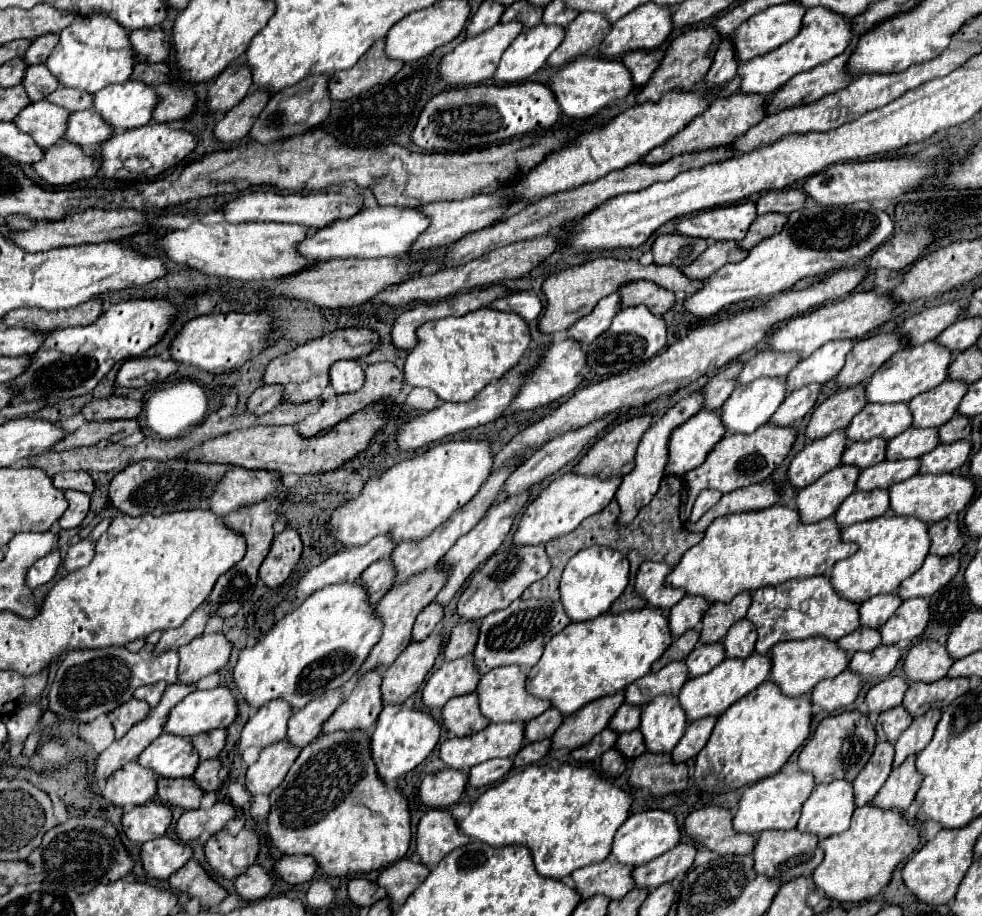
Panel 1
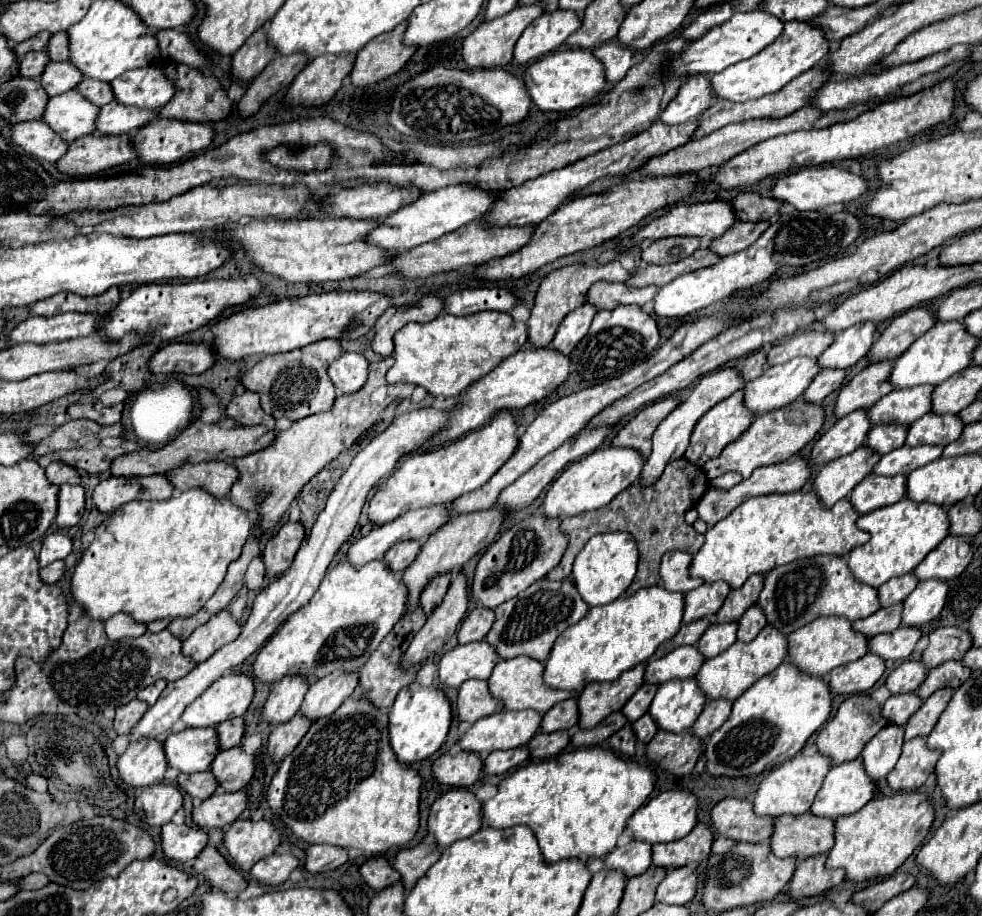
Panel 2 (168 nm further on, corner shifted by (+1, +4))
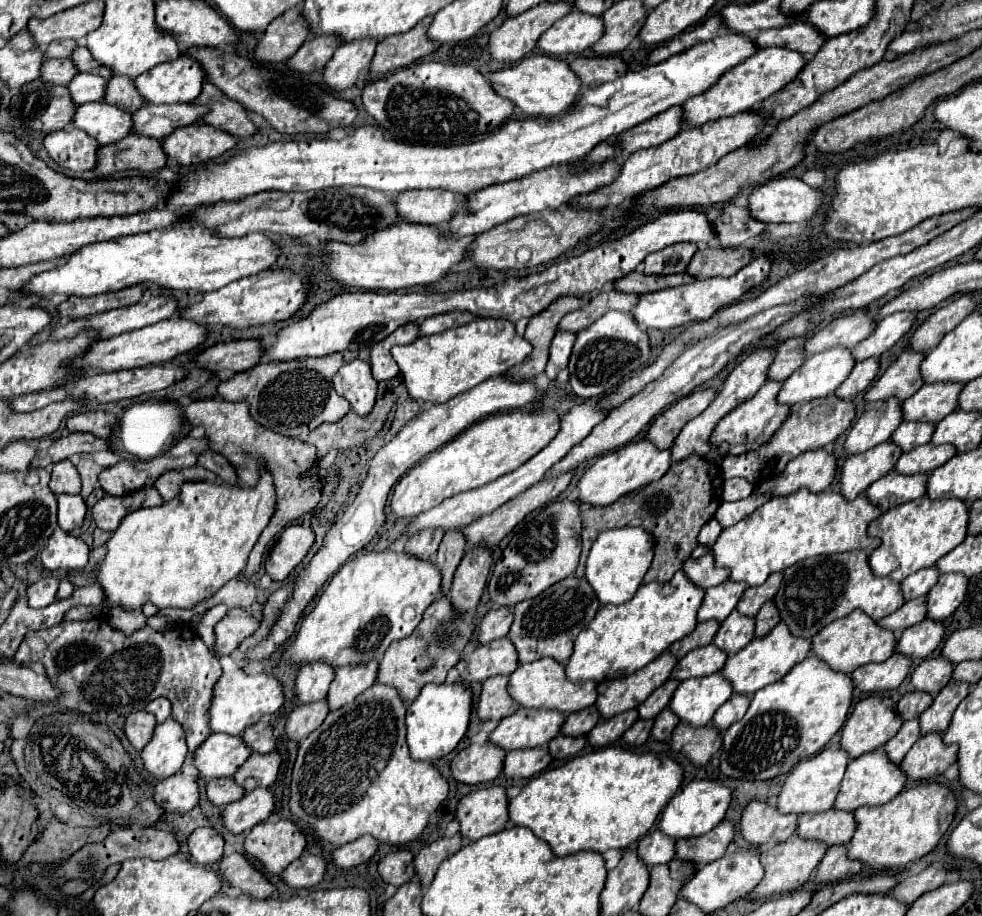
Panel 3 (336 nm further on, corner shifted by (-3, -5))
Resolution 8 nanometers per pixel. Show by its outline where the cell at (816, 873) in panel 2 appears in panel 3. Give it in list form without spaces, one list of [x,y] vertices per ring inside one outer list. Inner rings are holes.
[[[834,845],[826,851],[824,859],[818,865],[816,871],[816,879],[824,881],[824,883],[832,883],[832,881],[842,881],[848,879],[852,875],[858,875],[862,869],[862,861],[856,859],[848,859],[848,849],[844,845]]]

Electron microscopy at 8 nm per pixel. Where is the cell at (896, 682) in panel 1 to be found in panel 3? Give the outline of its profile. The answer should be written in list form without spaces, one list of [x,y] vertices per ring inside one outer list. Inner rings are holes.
[[[944,657],[926,659],[914,669],[912,685],[918,691],[926,691],[930,695],[936,695],[952,679],[952,671],[954,671],[954,665]]]

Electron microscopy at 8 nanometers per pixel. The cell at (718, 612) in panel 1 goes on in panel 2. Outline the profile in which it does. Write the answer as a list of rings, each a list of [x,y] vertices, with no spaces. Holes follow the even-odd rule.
[[[756,574],[756,576],[750,576],[742,588],[730,590],[722,608],[714,616],[714,624],[726,624],[726,622],[738,620],[758,600],[762,582],[764,582],[764,578],[760,574]]]

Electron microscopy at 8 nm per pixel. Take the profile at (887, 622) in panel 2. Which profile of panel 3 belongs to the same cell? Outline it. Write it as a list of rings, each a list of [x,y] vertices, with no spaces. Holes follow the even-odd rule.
[[[920,597],[920,599],[910,599],[906,601],[900,609],[896,609],[892,615],[884,617],[880,621],[880,627],[884,629],[890,629],[894,633],[900,633],[902,629],[906,627],[912,627],[920,621],[926,619],[926,597]]]

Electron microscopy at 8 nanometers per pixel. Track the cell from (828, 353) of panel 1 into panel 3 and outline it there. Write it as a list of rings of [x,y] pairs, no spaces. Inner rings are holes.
[[[900,311],[900,313],[884,317],[878,323],[876,331],[870,337],[866,337],[866,341],[860,341],[852,349],[852,353],[856,353],[858,361],[882,355],[884,351],[888,351],[898,339],[902,339],[912,329],[916,319],[918,319],[918,311]]]

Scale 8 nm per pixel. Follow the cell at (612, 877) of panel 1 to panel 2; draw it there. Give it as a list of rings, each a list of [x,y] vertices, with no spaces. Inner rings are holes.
[[[632,840],[626,846],[614,848],[604,858],[604,868],[620,870],[626,878],[632,878],[632,876],[640,876],[648,870],[650,858],[652,858],[652,846],[638,844],[636,840]]]

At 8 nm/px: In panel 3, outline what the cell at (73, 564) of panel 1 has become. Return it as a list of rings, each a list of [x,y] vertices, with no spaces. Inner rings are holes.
[[[44,577],[36,583],[32,583],[26,589],[26,597],[28,597],[28,605],[40,605],[40,607],[48,607],[54,599],[56,599],[56,591],[58,591],[58,579],[54,577]]]

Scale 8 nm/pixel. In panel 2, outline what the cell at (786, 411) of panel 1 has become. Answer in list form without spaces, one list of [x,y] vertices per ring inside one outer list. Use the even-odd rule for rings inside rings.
[[[822,370],[814,376],[810,386],[804,390],[802,400],[808,400],[810,404],[820,404],[830,392],[840,388],[846,372],[844,370]]]

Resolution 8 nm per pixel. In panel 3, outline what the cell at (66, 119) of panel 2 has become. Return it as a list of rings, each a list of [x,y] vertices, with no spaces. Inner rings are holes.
[[[106,101],[80,105],[72,125],[96,137],[100,145],[116,143],[134,131],[132,115],[120,107],[108,105]]]

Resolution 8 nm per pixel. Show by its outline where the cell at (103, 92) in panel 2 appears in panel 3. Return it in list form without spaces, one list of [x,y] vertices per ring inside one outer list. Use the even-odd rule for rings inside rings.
[[[116,75],[116,77],[112,77],[108,81],[104,101],[110,103],[110,105],[128,109],[132,113],[138,111],[144,105],[144,99],[142,99],[142,95],[136,89],[134,79],[132,77],[120,77],[120,75]]]

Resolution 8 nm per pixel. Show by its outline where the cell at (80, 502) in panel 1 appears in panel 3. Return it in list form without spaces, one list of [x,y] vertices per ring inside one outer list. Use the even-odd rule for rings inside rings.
[[[58,495],[58,525],[64,531],[82,527],[86,505],[80,495]]]

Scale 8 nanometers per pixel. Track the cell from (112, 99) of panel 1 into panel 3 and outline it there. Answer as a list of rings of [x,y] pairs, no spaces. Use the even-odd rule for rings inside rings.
[[[182,53],[174,61],[166,61],[162,65],[156,65],[148,73],[142,73],[140,77],[136,77],[136,87],[140,89],[140,95],[146,99],[146,103],[156,103],[156,105],[192,103],[202,93],[204,81],[206,81],[206,71],[202,69],[202,65],[192,55]]]

